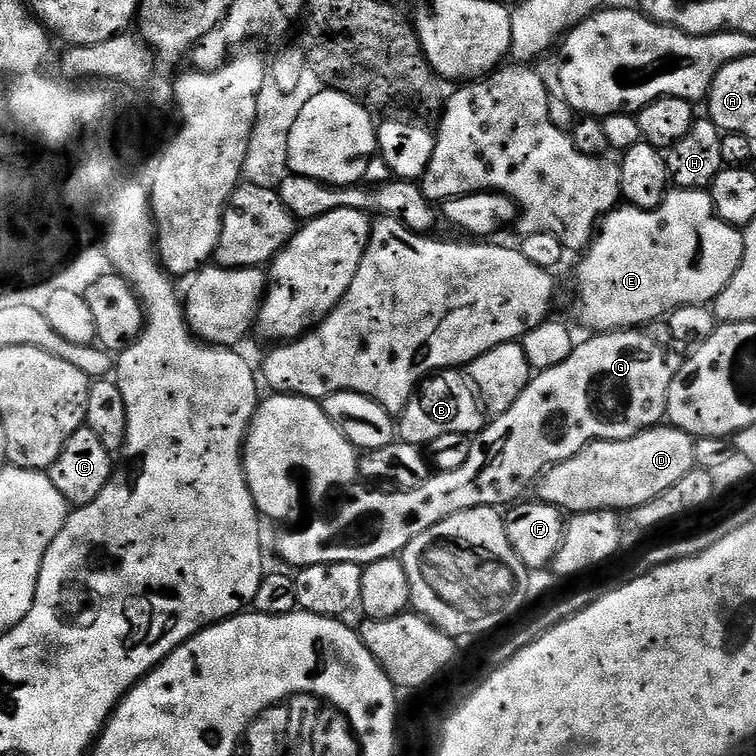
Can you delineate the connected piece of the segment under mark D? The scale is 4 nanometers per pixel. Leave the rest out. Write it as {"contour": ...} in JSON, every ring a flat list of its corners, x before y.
{"contour":[[671,426,648,428,645,432,634,434,625,440,595,440,587,444,574,458,553,464,534,484,534,492,546,504,563,510,568,514,577,512,607,512,609,510,633,510,650,503,676,482,686,476,687,472,697,467,696,440,690,434]]}

